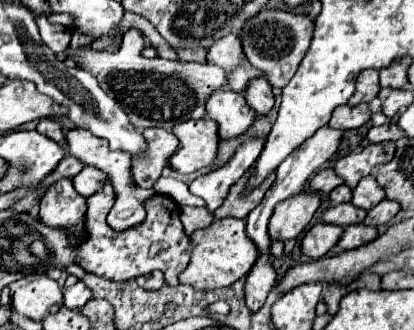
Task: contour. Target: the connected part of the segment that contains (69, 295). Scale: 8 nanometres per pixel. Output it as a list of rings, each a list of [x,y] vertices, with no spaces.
[[[81,280],[63,290],[63,304],[67,308],[83,308],[89,300],[91,300],[91,290]]]

